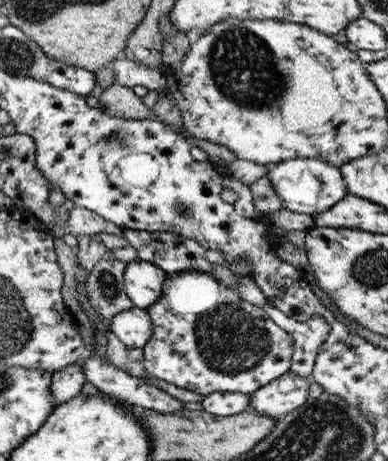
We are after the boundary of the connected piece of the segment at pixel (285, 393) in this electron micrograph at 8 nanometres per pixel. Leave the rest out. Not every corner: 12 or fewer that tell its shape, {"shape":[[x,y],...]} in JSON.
{"shape":[[289,371],[252,394],[250,412],[281,419],[306,403]]}

